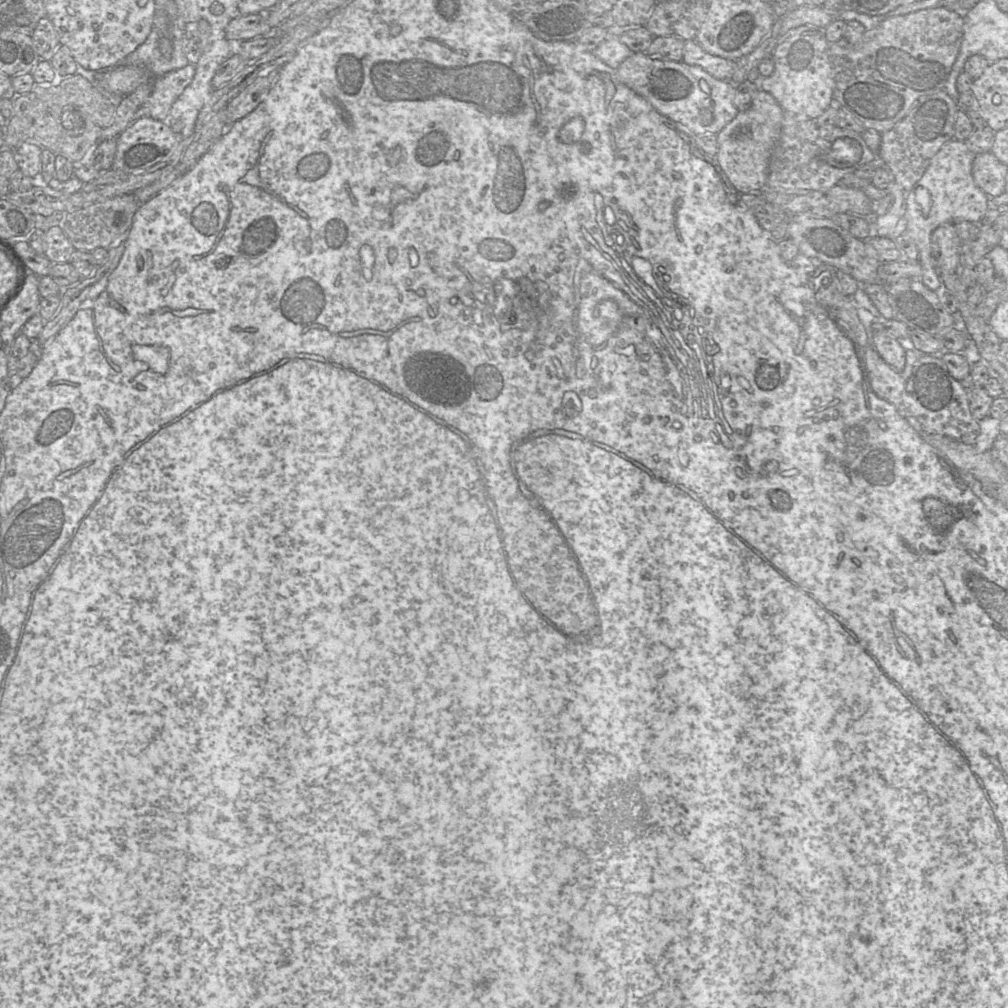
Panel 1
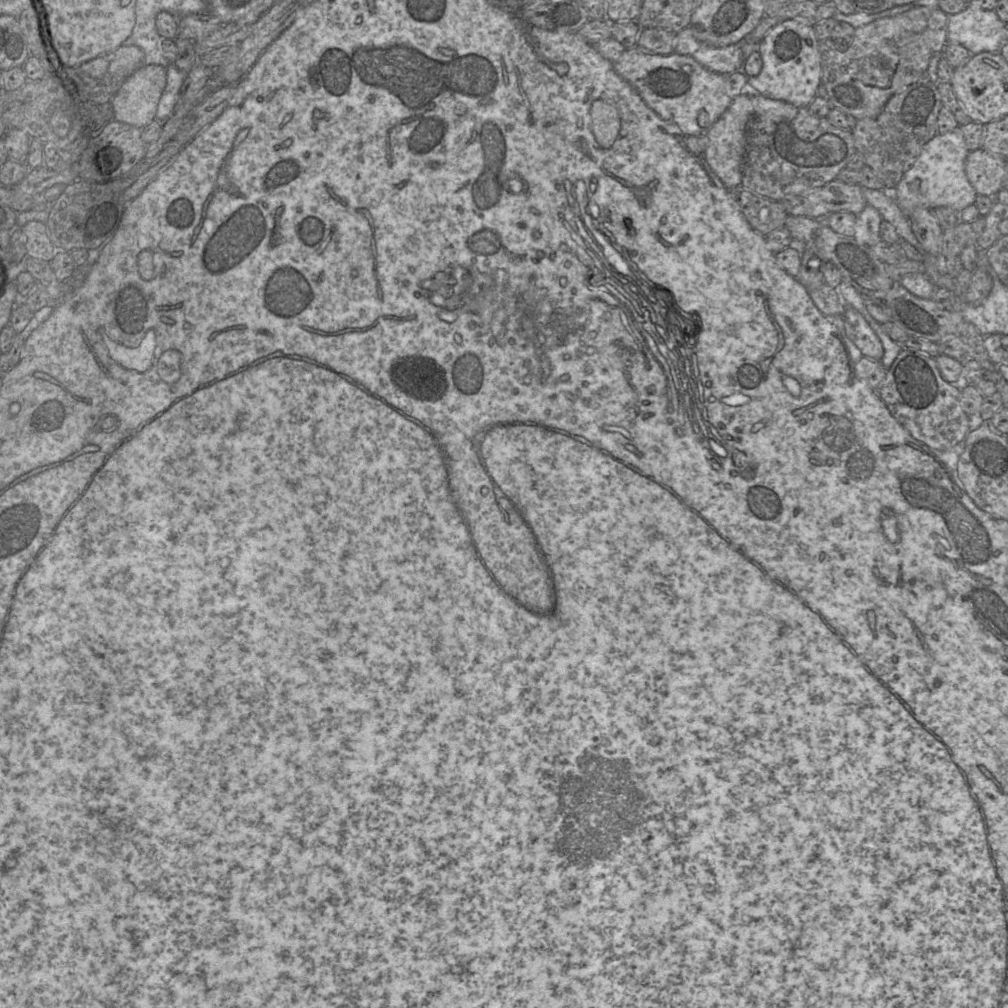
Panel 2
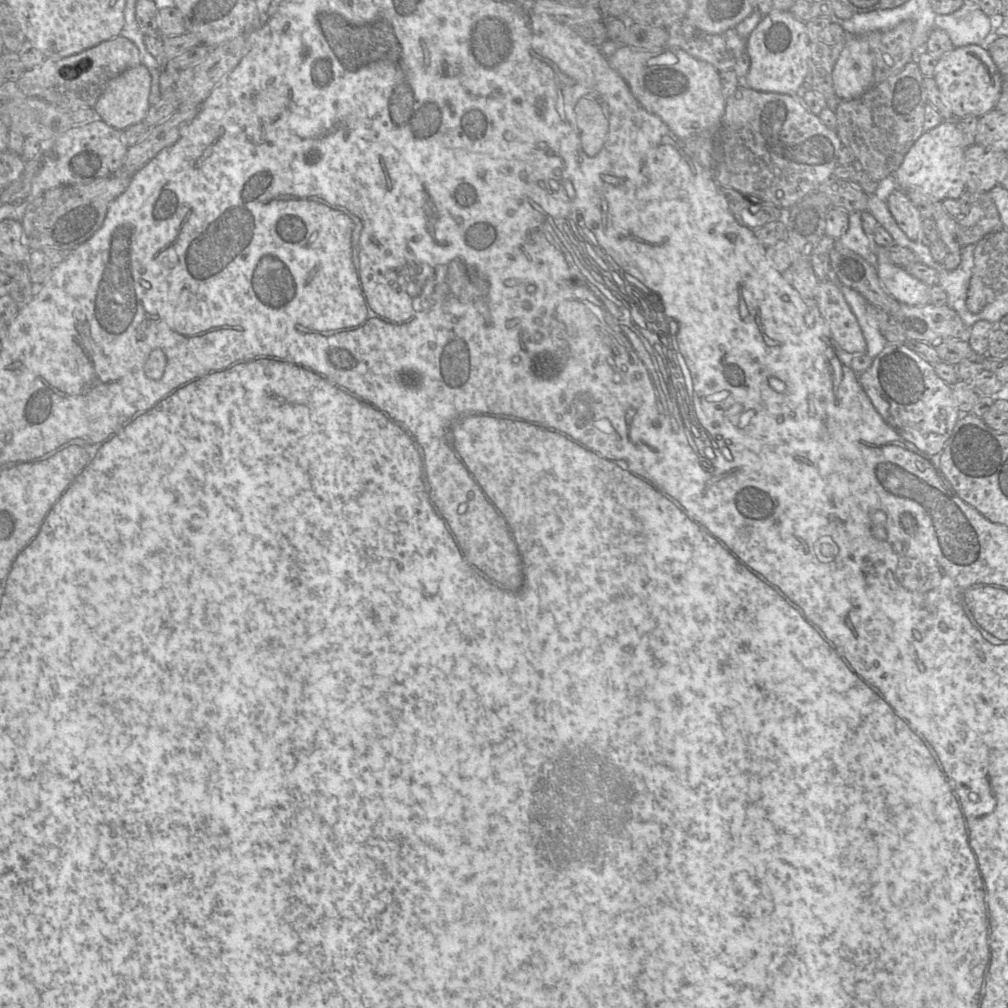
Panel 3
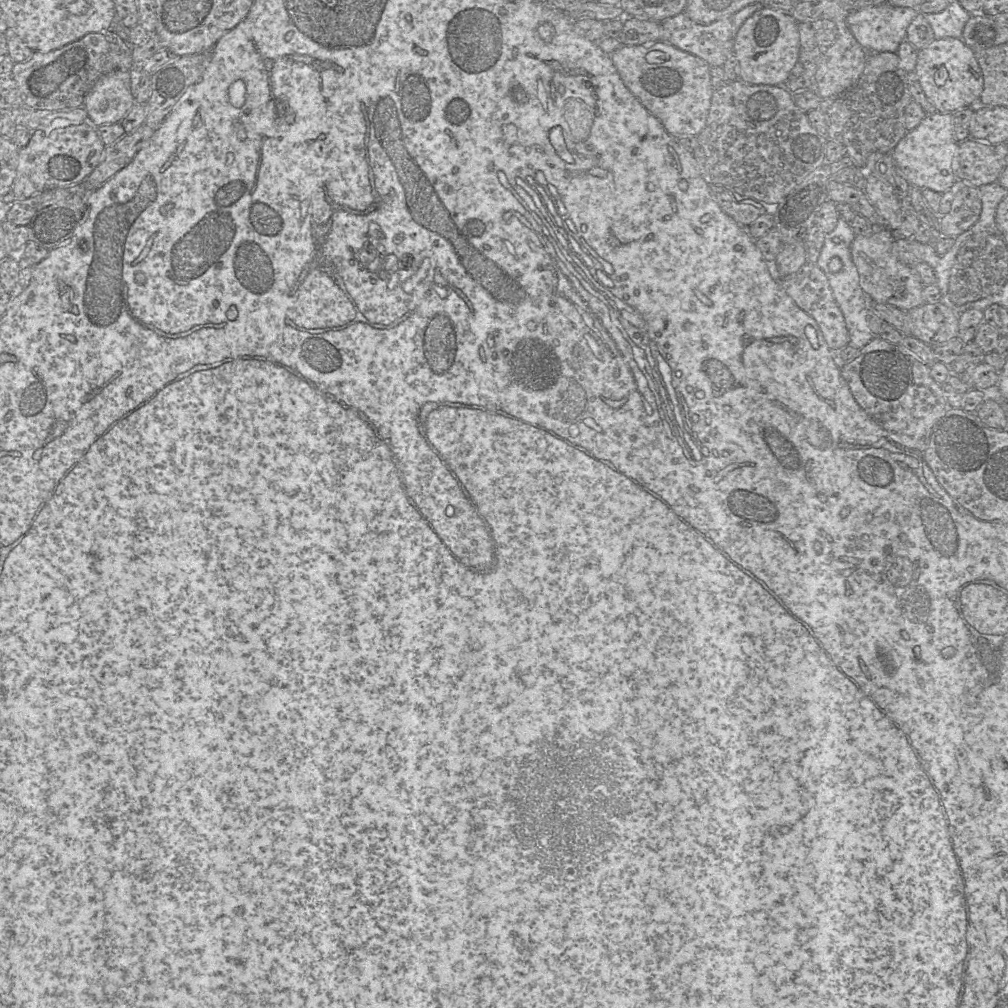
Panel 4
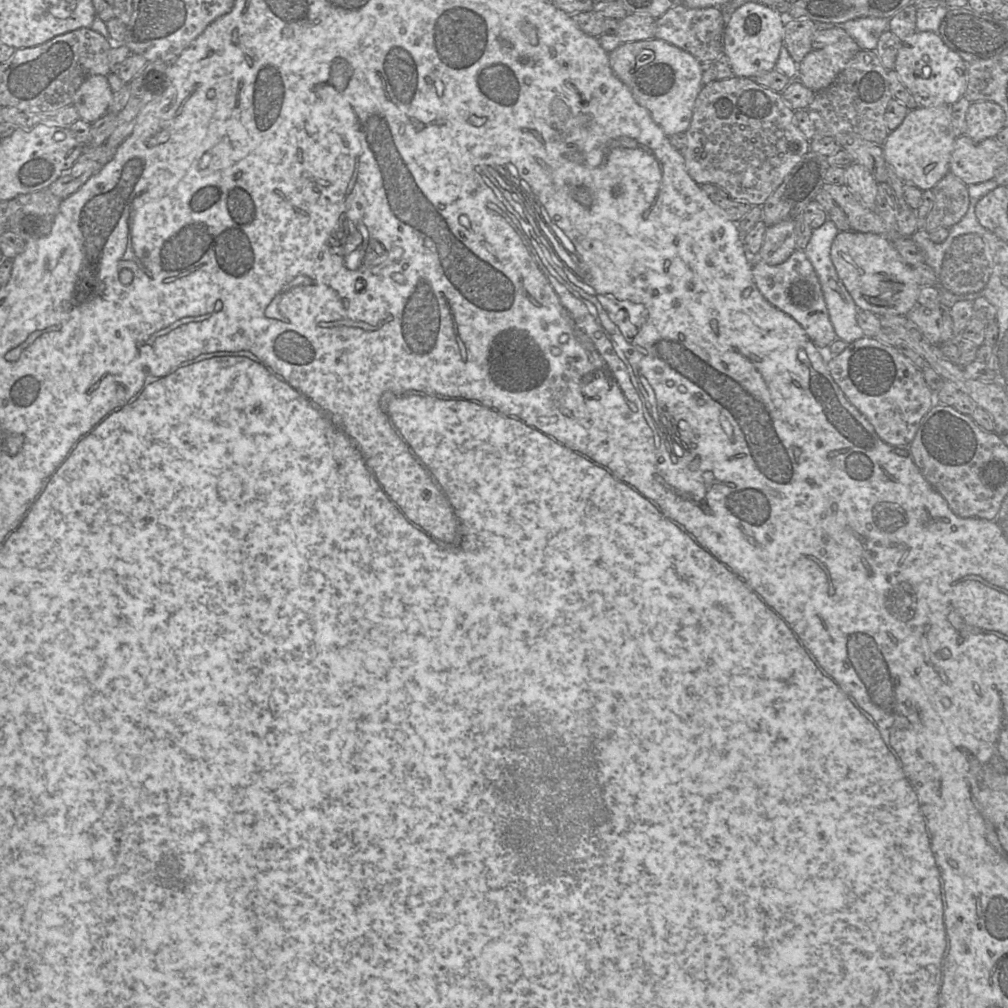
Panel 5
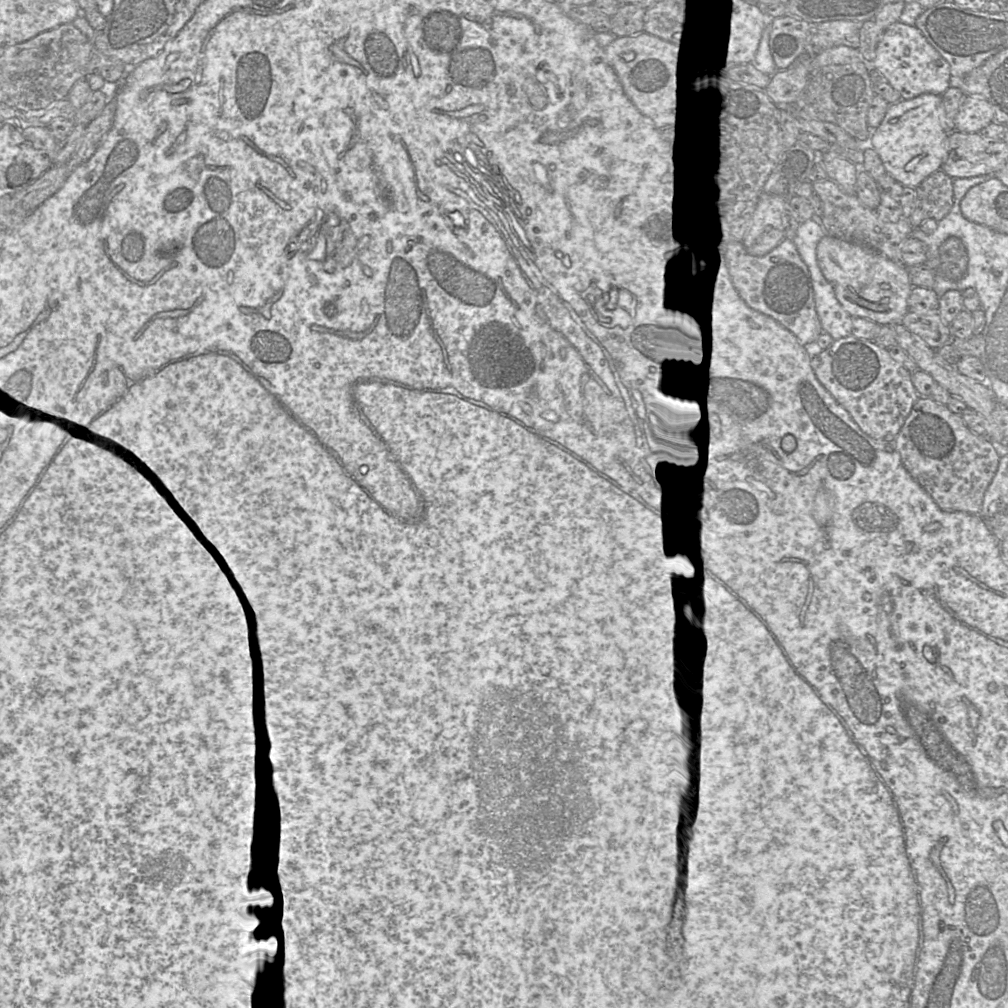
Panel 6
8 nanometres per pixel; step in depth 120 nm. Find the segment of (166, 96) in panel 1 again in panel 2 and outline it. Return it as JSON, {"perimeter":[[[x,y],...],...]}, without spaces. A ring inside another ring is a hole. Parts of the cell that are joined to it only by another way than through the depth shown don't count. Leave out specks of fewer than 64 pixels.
{"perimeter":[[[145,64],[137,69],[112,97],[113,119],[143,128],[156,119],[167,82],[167,68]]]}

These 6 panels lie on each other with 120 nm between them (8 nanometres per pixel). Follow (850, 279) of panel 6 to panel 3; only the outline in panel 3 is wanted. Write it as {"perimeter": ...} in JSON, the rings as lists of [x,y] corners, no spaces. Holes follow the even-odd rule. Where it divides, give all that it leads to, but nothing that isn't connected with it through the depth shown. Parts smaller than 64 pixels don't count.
{"perimeter":[[[879,262],[876,269],[885,290],[898,302],[915,306],[929,303],[928,286],[910,275],[904,267],[889,262]]]}

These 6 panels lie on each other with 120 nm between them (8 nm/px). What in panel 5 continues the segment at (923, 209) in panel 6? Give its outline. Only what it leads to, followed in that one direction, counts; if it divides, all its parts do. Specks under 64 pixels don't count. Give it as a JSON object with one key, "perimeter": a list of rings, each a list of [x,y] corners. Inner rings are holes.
{"perimeter":[[[948,172],[931,190],[933,206],[923,229],[930,233],[938,228],[951,228],[967,213],[970,200],[967,185]]]}

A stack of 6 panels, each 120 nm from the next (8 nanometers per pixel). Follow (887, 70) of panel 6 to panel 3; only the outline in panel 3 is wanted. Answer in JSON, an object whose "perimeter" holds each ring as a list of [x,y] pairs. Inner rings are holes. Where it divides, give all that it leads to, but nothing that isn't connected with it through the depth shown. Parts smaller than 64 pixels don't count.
{"perimeter":[[[986,45],[954,47],[938,59],[933,79],[949,104],[954,119],[966,116],[980,118],[995,109],[1001,93],[1001,76]]]}

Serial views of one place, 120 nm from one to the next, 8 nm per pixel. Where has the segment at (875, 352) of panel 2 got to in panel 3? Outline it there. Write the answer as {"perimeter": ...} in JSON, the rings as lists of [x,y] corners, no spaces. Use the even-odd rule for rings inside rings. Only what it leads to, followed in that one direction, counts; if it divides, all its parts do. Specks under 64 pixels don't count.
{"perimeter":[[[829,280],[819,281],[815,302],[834,341],[843,351],[849,354],[866,352],[861,327],[838,286]]]}

